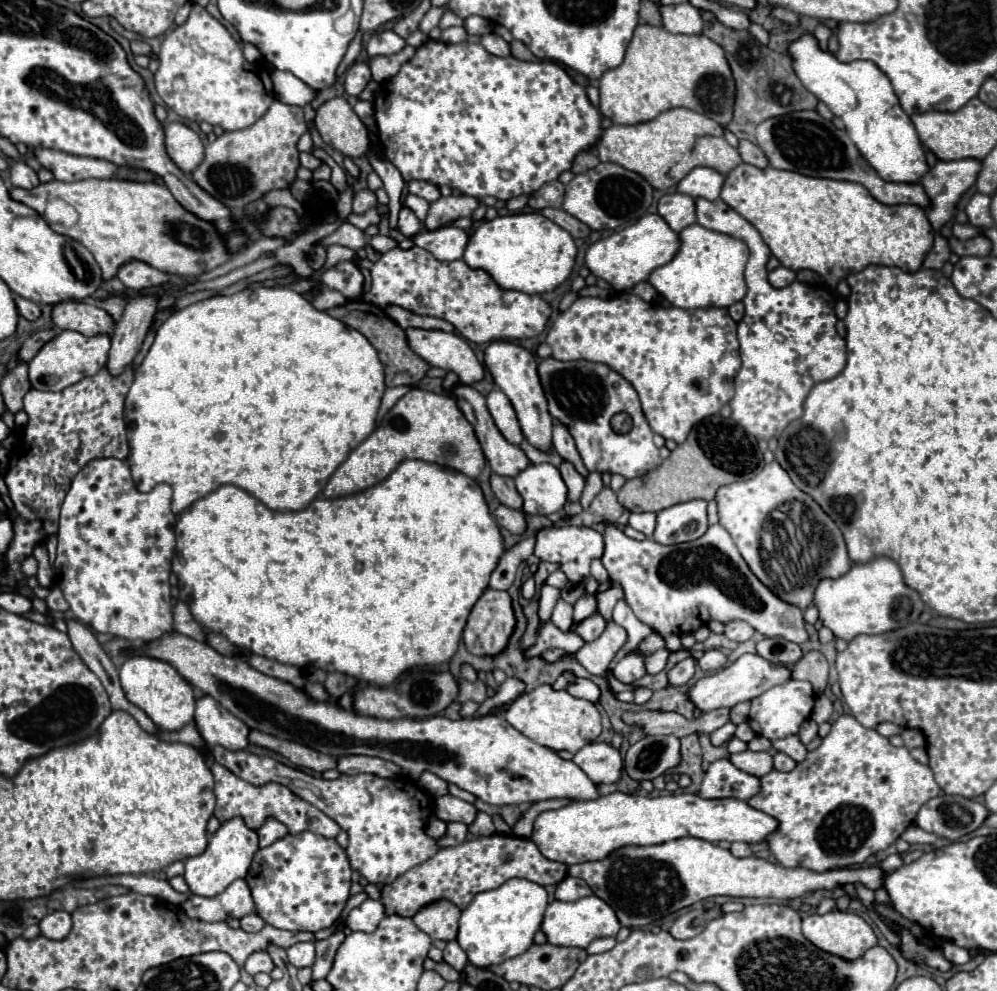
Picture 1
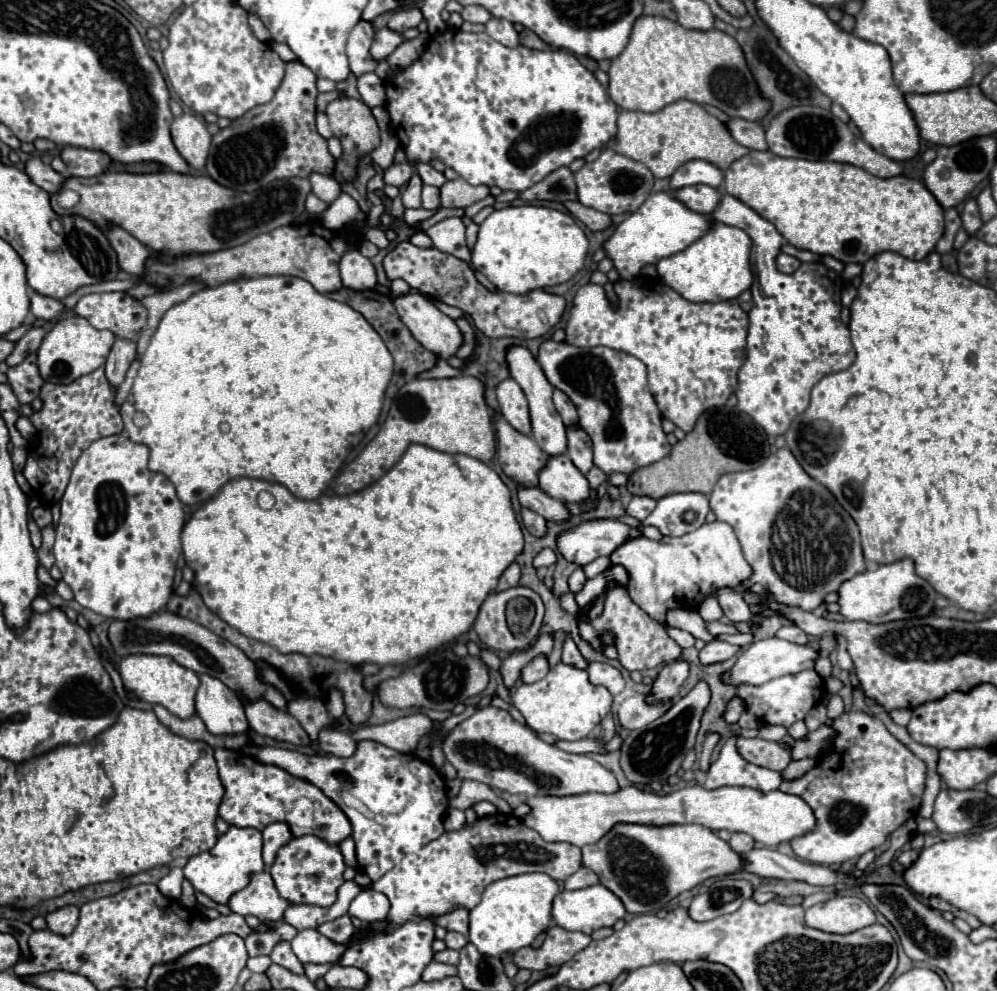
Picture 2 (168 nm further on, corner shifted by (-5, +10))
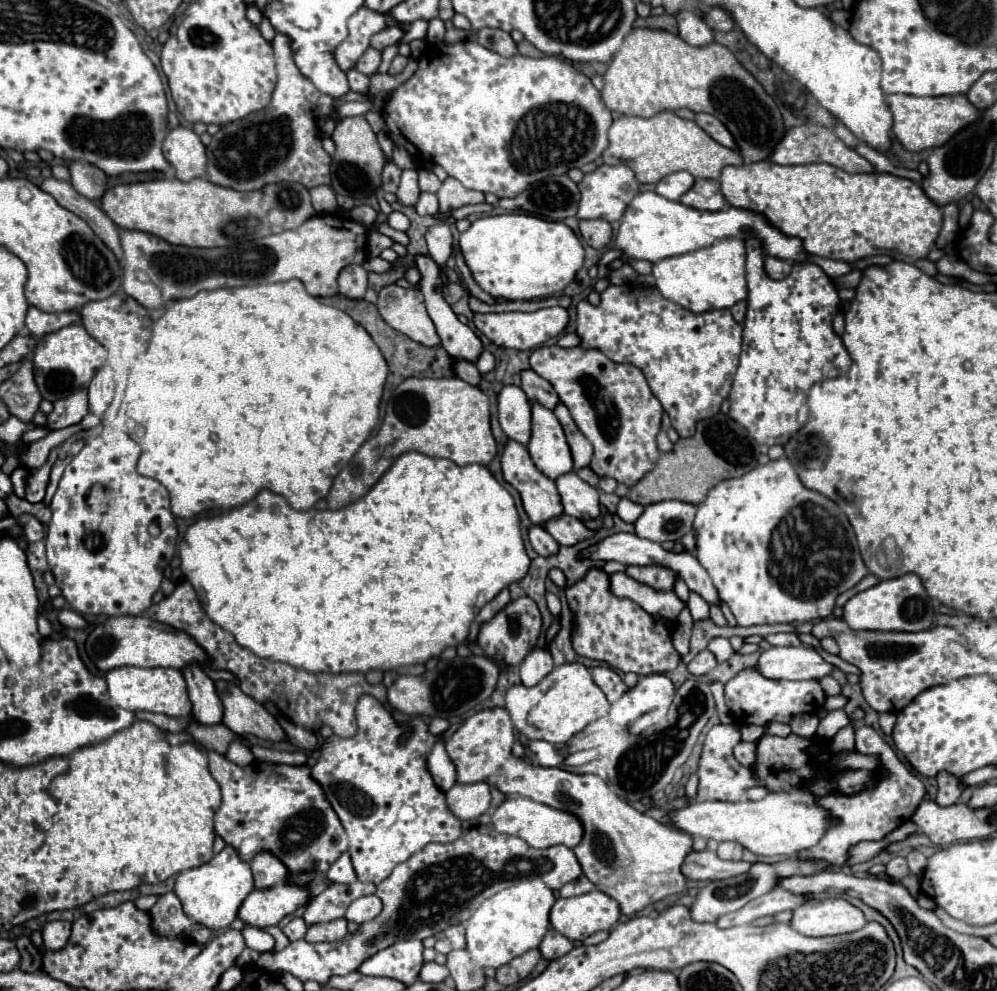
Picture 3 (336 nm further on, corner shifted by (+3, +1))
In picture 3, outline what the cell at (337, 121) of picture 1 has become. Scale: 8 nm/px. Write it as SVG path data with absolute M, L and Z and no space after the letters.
M335 116L335 130L331 134L337 150L331 162L331 188L337 194L347 194L353 198L363 198L373 194L373 190L381 188L381 168L385 166L385 156L377 144L377 136L367 124L363 116L357 118L337 118Z

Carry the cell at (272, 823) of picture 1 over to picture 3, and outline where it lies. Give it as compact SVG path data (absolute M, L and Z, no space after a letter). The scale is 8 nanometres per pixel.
M269 850L255 854L255 858L251 860L251 870L255 878L255 888L275 886L287 874L285 864L275 854L269 854Z

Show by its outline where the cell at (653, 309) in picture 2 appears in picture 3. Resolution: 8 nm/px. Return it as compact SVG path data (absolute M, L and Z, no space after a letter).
M609 286L601 294L601 304L591 306L587 300L577 304L577 336L581 340L581 348L601 350L613 362L627 362L637 366L653 392L653 396L661 402L663 410L673 422L673 428L681 438L689 438L695 432L695 424L703 418L711 418L719 412L721 402L729 396L733 374L739 366L741 354L741 332L743 326L733 320L731 310L709 310L703 314L693 314L671 300L665 300L655 286L647 286L649 290L641 290L645 286Z

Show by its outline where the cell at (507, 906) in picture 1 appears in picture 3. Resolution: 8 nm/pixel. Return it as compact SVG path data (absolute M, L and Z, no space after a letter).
M537 876L523 878L487 898L465 922L467 950L471 958L483 968L499 968L523 952L537 948L549 928L549 910L553 902L553 890L549 890Z

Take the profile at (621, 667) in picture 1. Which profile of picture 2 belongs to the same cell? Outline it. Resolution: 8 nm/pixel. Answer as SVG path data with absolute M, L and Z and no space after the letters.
M609 589L605 591L605 603L599 617L591 623L597 631L607 631L613 635L613 643L619 653L619 661L629 671L645 671L681 659L683 649L667 635L665 625L651 619L637 603L631 601L627 589Z

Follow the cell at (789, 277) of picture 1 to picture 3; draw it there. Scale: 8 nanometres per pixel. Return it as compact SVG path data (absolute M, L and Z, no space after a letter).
M765 258L765 270L773 280L783 280L789 276L793 262L781 262L781 258Z

